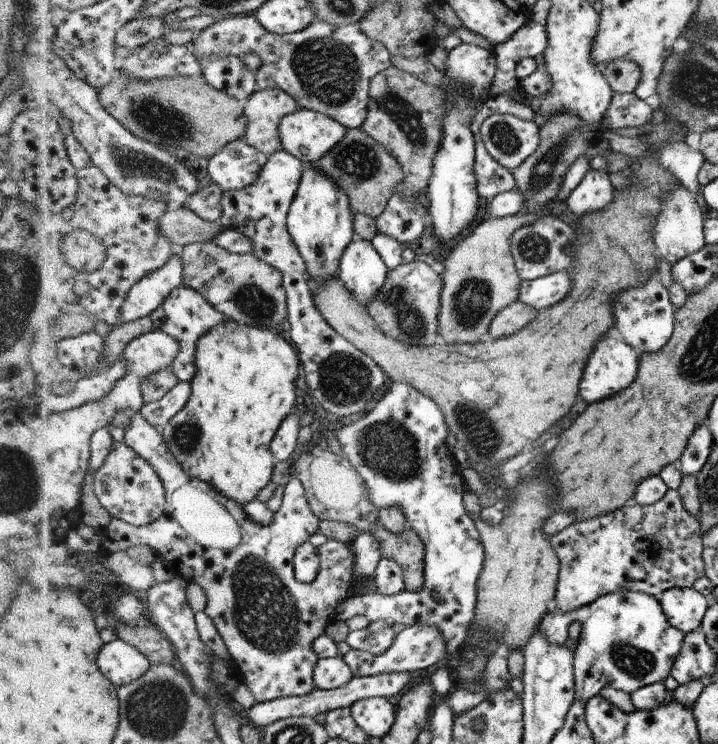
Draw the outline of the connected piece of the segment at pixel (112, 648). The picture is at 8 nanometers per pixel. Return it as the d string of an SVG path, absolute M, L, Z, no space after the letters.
M124 639L104 645L99 656L99 665L119 688L144 678L152 668L150 658L136 648L136 645Z

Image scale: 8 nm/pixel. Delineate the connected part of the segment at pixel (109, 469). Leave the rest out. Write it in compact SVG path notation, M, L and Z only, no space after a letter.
M115 442L106 464L94 474L94 490L112 517L122 518L136 526L148 526L168 511L167 488L159 472L135 448L126 442Z

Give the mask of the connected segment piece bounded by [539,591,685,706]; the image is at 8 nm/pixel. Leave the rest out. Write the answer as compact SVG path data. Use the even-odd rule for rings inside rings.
M618 591L602 595L594 603L576 608L575 611L562 612L555 608L543 616L539 624L539 631L548 637L552 644L564 644L568 640L568 627L572 622L580 622L580 642L576 646L574 674L575 700L580 700L584 706L588 700L594 699L604 687L612 687L631 695L643 686L663 682L671 675L674 660L683 647L685 632L674 628L671 621L664 616L659 598L640 591Z

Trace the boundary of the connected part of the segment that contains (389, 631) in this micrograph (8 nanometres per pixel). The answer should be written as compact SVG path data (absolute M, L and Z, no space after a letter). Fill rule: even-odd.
M376 620L362 630L349 631L345 640L351 649L360 649L378 656L392 646L401 629L401 626L390 624L388 620Z

